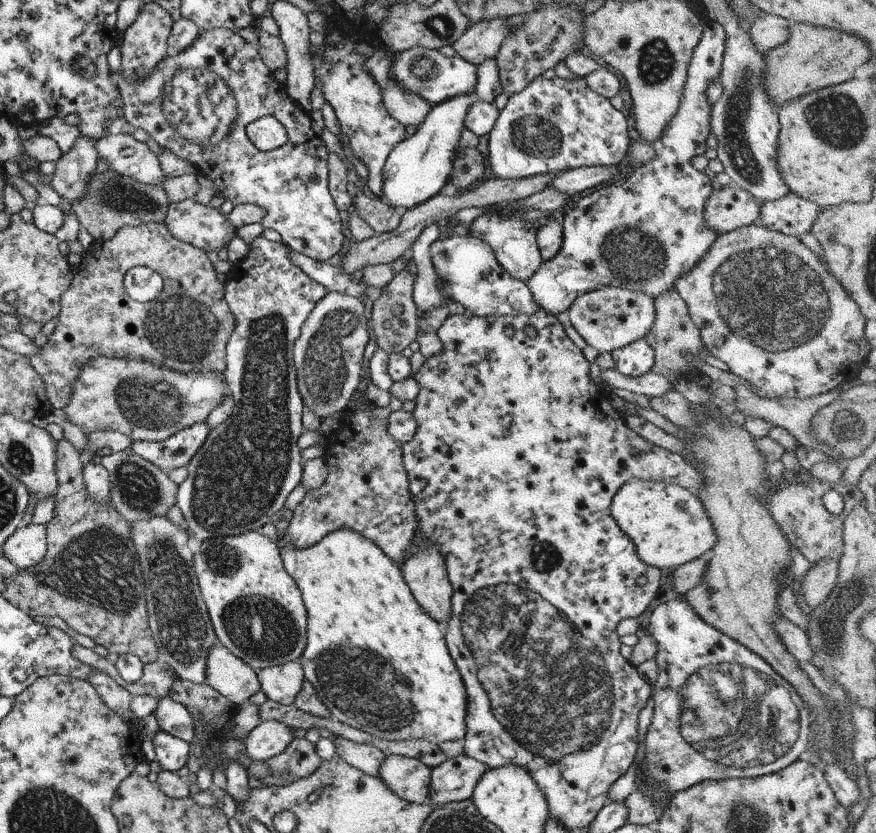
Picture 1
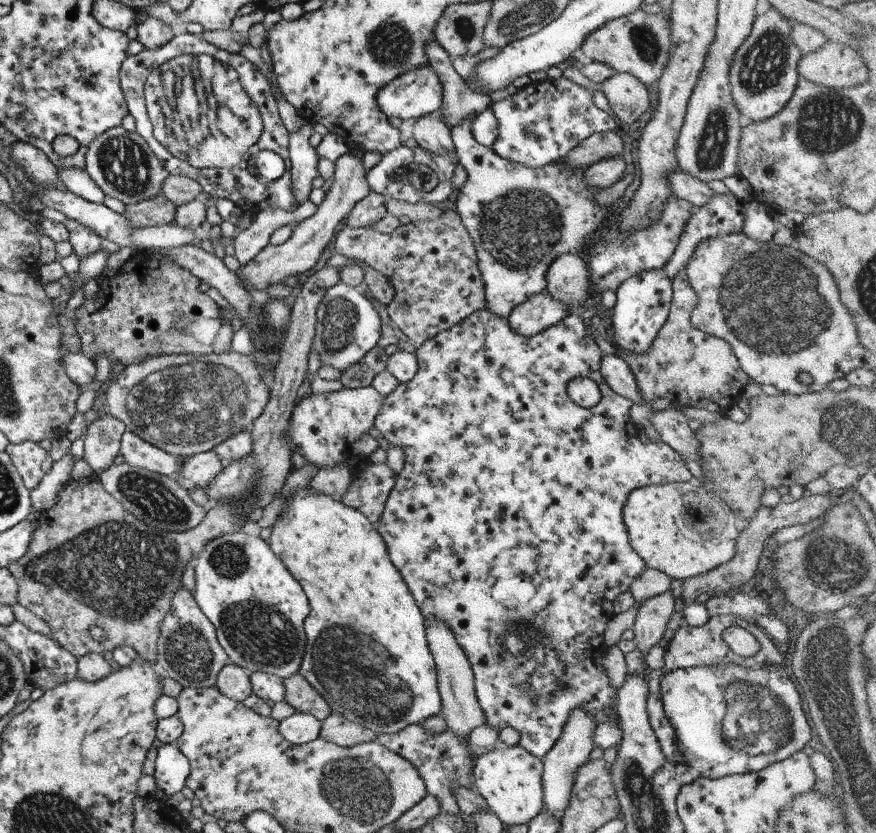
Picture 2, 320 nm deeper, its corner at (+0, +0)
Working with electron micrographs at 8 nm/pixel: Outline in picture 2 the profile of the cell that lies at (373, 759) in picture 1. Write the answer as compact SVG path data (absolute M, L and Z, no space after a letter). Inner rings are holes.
M331 713L321 721L318 737L343 748L376 740L376 735L373 732L355 724L355 722L349 722L337 713Z

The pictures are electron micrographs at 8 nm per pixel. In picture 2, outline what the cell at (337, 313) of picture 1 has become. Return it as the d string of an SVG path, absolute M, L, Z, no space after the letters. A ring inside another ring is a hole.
M341 282L324 293L316 309L316 320L311 352L319 356L321 366L330 366L341 373L376 347L380 338L381 322L373 306L355 288Z

